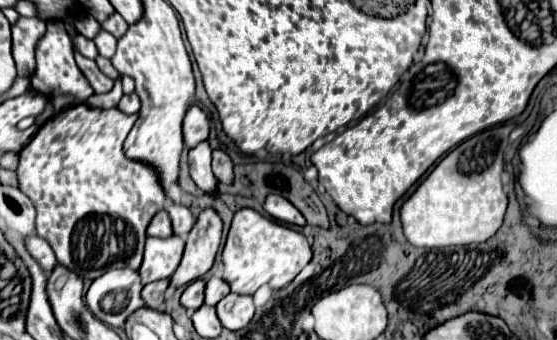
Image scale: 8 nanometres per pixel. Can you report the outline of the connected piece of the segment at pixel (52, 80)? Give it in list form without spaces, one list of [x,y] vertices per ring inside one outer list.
[[[59,19],[47,21],[47,33],[39,39],[35,53],[37,53],[37,69],[31,77],[31,85],[33,85],[35,91],[39,91],[47,97],[69,93],[69,95],[79,97],[81,101],[85,101],[89,95],[93,95],[93,89],[89,85],[89,81],[79,71],[79,67],[73,59],[73,43],[71,43],[71,37],[65,31],[63,21],[59,21]]]

